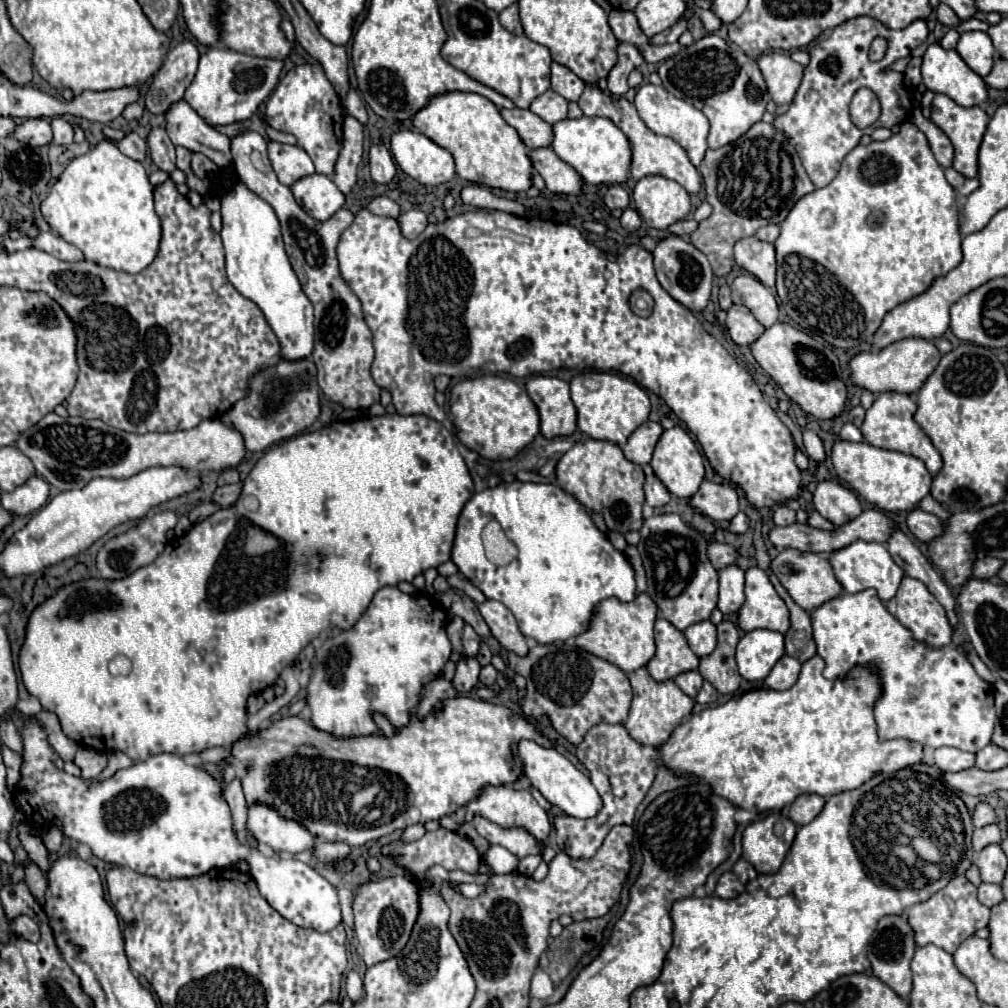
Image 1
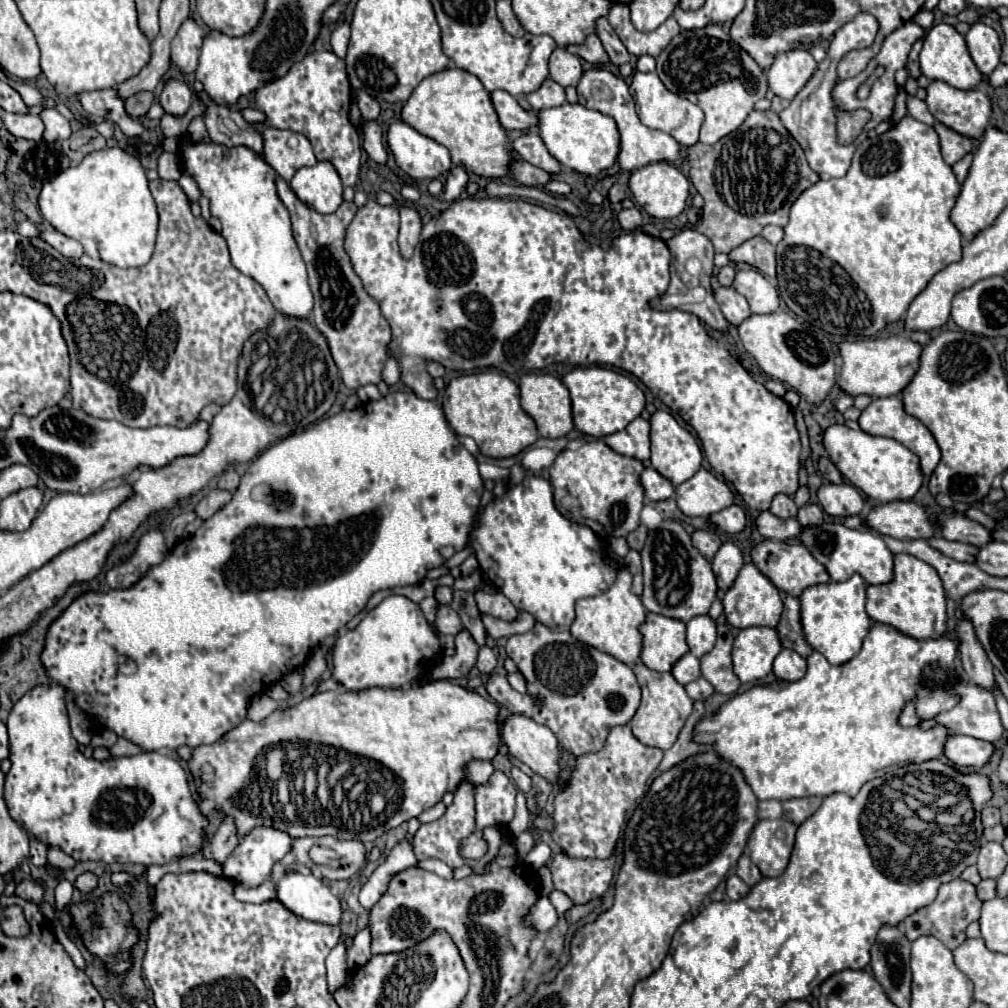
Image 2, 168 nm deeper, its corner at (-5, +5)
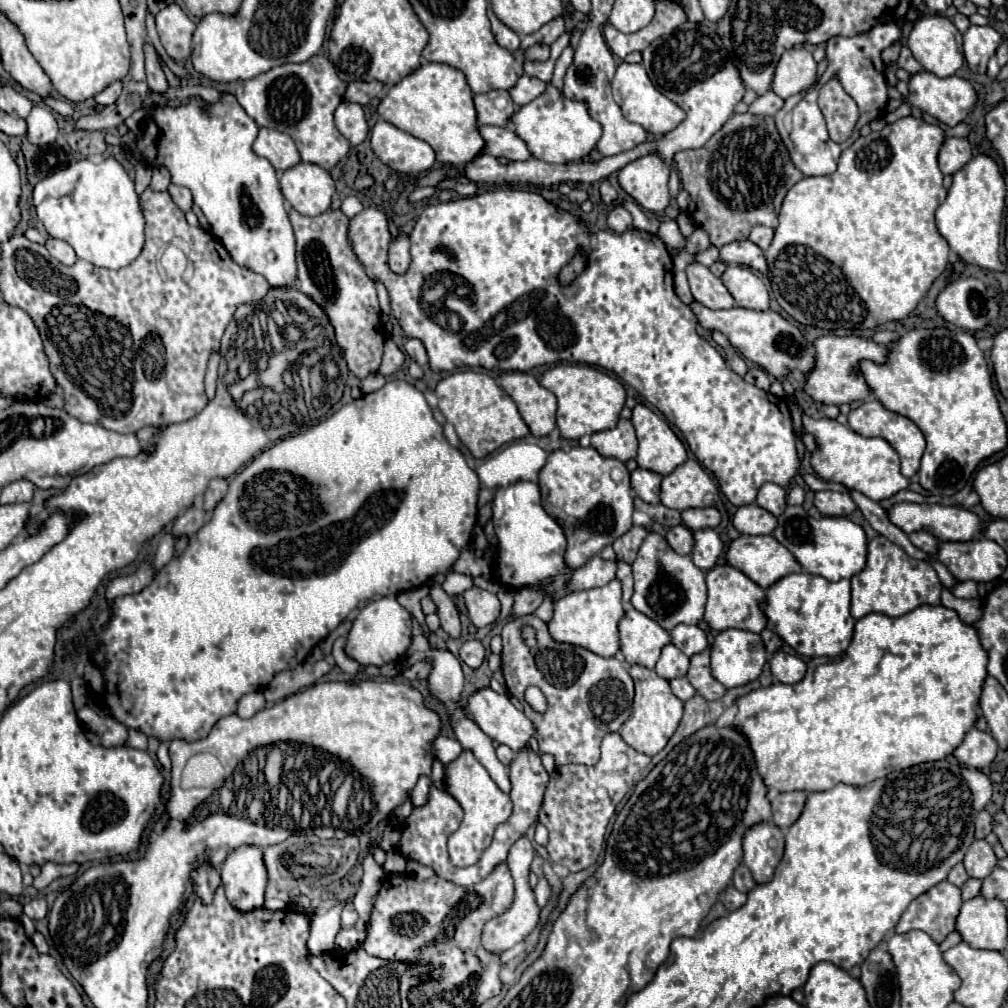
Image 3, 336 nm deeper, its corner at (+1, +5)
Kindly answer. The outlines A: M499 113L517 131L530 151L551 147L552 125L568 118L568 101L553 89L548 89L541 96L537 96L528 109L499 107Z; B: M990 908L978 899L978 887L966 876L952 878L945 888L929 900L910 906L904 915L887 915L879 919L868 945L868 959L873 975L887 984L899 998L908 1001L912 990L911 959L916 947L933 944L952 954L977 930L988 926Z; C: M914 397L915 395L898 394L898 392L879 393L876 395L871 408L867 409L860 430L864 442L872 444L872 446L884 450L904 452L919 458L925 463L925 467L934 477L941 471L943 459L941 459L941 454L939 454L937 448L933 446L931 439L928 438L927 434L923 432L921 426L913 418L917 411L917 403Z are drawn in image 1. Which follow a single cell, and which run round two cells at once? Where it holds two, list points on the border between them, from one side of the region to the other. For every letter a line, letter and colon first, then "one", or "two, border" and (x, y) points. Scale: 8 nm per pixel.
A: two, border (527, 109), (530, 109), (551, 125)
B: two, border (905, 914), (906, 921), (912, 929), (916, 946)
C: one

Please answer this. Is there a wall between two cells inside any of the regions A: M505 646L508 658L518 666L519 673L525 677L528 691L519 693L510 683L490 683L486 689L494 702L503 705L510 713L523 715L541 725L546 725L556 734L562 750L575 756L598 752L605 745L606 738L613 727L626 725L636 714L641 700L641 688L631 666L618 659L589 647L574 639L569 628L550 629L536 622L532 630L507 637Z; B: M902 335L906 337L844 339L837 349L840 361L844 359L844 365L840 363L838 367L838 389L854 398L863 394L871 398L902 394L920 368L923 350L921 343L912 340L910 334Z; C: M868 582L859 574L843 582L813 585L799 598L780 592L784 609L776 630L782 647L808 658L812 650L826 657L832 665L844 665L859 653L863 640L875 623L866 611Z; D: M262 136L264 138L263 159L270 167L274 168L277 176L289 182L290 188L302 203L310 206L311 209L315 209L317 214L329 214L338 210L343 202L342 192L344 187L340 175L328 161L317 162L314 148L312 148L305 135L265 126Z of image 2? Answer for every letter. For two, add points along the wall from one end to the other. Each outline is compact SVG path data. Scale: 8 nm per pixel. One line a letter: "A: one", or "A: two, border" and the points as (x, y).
A: one
B: one
C: two, border (799, 598), (801, 626), (805, 639), (813, 649)
D: two, border (316, 161), (312, 165), (302, 166), (291, 177), (290, 181)

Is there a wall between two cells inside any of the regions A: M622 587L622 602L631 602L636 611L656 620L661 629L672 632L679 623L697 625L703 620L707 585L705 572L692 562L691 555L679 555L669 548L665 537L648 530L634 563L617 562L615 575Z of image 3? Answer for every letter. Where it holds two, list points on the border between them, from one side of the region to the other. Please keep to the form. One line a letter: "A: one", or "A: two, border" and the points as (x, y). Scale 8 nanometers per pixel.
A: two, border (631, 564), (632, 594), (629, 599), (630, 601)

